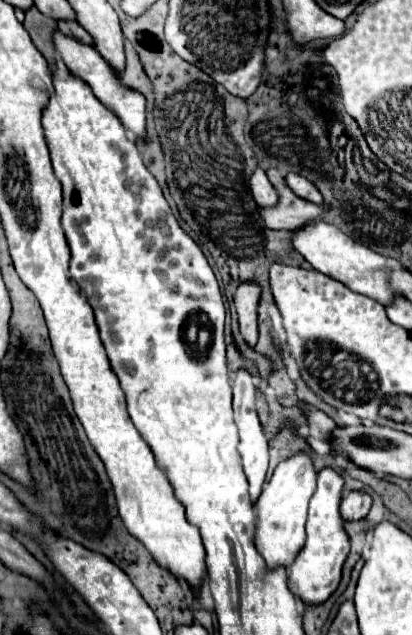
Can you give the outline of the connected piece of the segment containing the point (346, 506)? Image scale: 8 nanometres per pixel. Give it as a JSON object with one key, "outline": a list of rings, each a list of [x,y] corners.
{"outline":[[[351,490],[341,502],[341,516],[343,520],[359,520],[369,514],[371,496],[363,490]]]}

